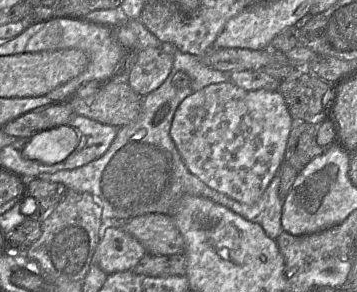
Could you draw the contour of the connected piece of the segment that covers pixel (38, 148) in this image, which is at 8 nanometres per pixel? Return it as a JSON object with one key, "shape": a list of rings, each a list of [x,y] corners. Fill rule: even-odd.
{"shape":[[[68,125],[41,131],[28,138],[21,154],[28,160],[43,164],[63,161],[79,143],[78,133]]]}

